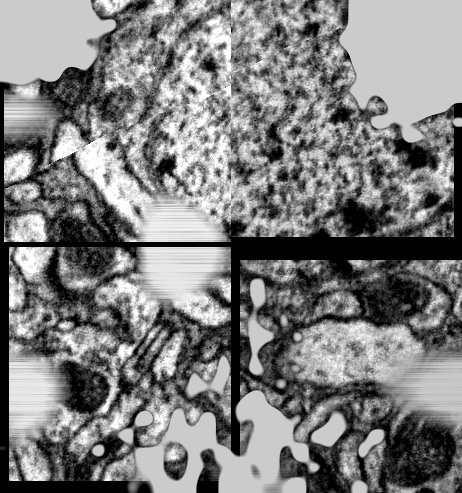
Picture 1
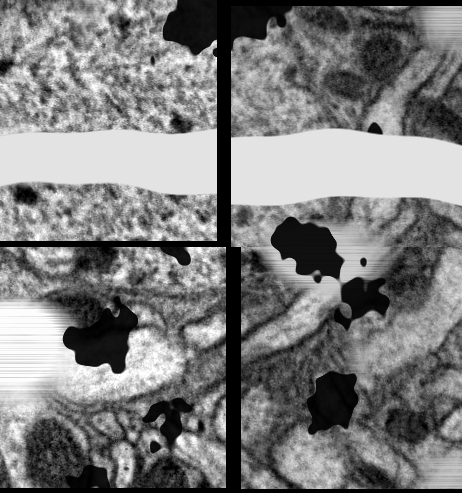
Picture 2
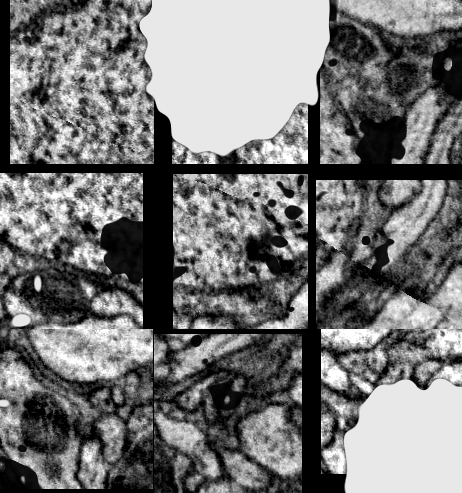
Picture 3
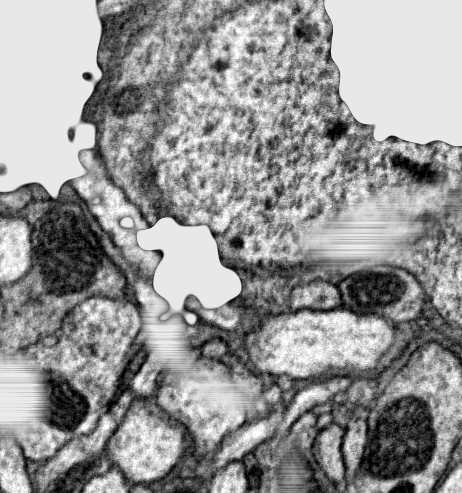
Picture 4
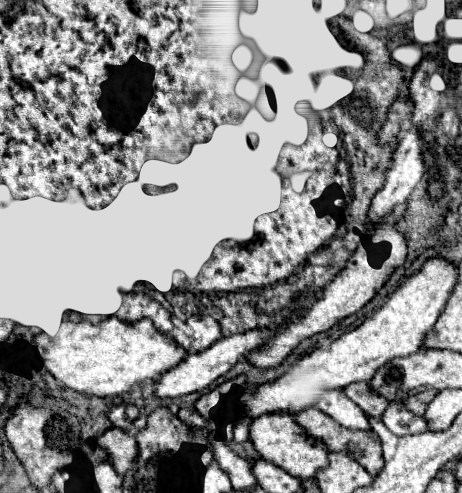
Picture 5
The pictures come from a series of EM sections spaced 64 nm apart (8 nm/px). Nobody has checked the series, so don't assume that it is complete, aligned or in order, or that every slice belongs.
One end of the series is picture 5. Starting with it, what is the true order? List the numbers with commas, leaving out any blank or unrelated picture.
5, 3, 2, 1, 4

